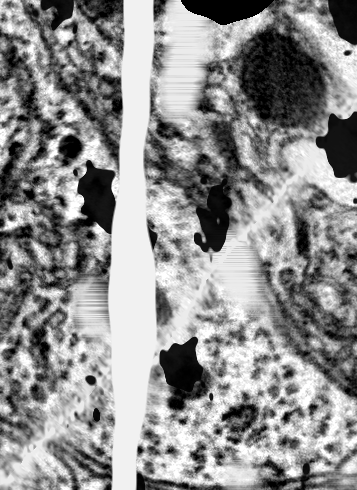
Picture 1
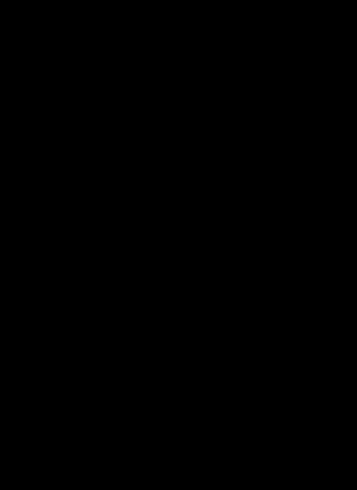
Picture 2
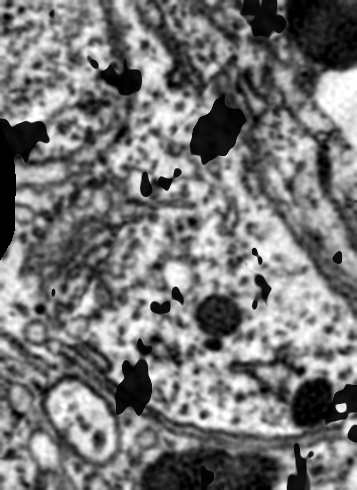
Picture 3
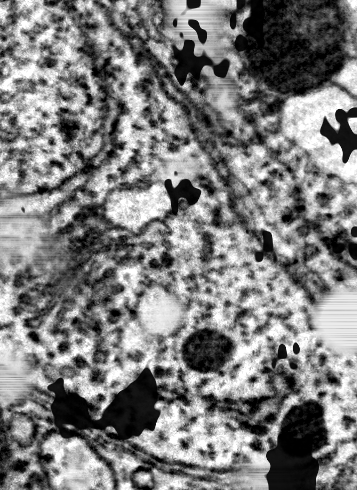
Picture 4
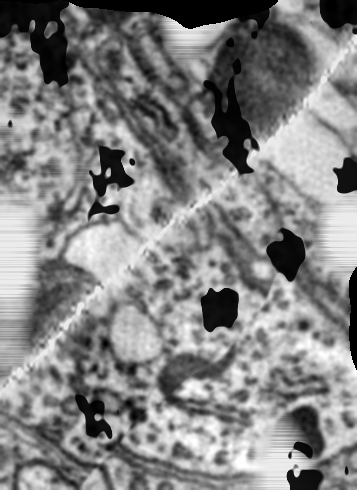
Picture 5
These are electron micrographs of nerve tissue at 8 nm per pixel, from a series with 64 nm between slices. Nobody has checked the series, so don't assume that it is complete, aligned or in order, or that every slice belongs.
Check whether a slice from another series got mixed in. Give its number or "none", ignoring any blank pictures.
none

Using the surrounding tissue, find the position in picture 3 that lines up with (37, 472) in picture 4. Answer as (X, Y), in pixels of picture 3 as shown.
(44, 422)

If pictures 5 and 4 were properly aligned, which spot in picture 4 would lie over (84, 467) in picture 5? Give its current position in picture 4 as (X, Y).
(110, 440)

